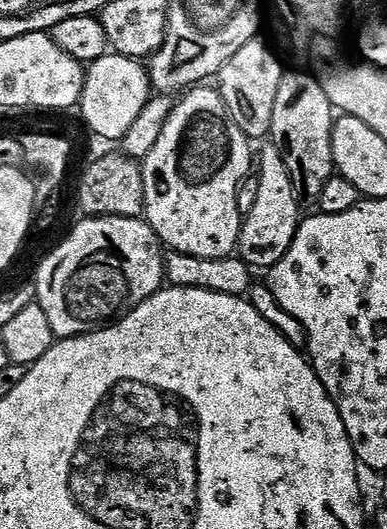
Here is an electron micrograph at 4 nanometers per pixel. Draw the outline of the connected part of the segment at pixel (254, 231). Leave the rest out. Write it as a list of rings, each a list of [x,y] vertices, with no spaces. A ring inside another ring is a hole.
[[[284,160],[265,161],[262,165],[260,162],[259,173],[260,169],[257,198],[254,199],[250,209],[248,206],[241,222],[239,256],[254,270],[268,271],[279,263],[279,259],[283,259],[283,255],[287,255],[303,220],[303,212],[301,213],[301,205],[297,202],[298,190],[295,188],[295,178],[288,164]]]

